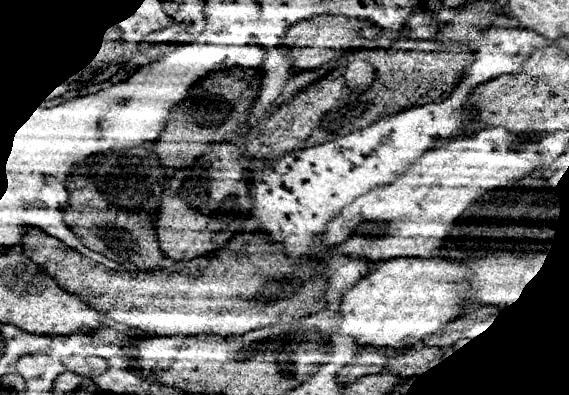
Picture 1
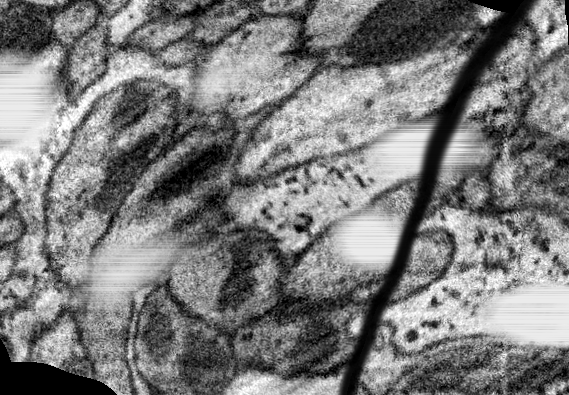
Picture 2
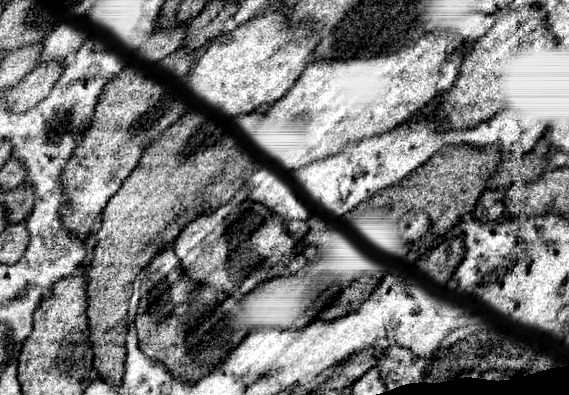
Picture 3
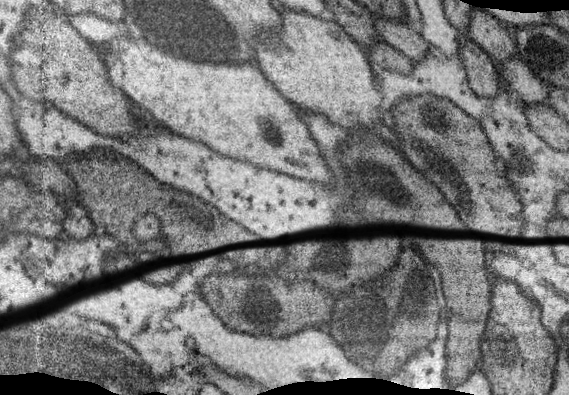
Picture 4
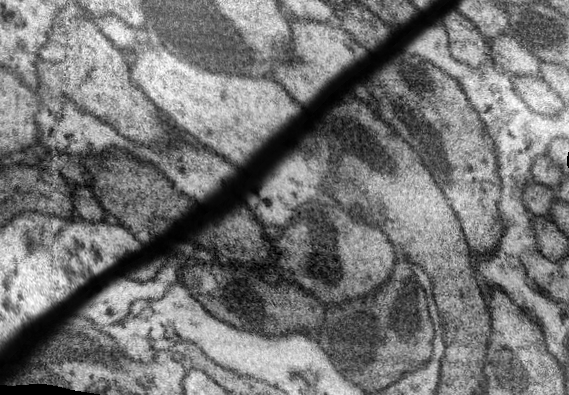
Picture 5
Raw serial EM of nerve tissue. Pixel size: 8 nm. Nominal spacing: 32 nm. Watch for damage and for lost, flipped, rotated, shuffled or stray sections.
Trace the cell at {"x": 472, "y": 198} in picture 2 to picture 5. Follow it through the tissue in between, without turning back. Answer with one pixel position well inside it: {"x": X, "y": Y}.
{"x": 87, "y": 207}

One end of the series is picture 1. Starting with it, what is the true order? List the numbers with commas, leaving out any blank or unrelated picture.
1, 3, 4, 5, 2

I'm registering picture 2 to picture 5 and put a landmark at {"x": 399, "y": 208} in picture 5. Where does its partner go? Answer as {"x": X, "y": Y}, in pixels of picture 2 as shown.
{"x": 160, "y": 230}

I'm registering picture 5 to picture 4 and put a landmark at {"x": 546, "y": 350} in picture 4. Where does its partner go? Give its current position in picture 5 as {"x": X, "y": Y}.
{"x": 553, "y": 375}

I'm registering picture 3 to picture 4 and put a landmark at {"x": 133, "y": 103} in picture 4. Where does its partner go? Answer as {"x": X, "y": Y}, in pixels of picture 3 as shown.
{"x": 428, "y": 103}

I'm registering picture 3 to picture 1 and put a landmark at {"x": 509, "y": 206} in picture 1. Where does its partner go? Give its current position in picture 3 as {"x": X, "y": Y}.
{"x": 402, "y": 21}

